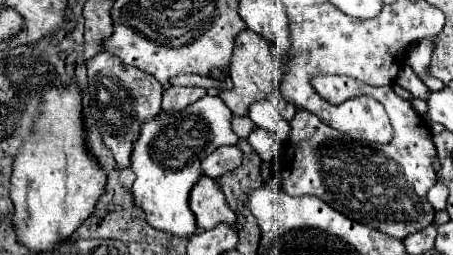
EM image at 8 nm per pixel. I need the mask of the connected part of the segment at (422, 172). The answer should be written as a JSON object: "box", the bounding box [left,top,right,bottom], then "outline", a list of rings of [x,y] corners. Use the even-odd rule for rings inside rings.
{"box":[273,87,437,239],"outline":[[[371,87],[367,95],[373,95],[389,115],[393,127],[393,139],[389,143],[355,141],[319,121],[311,111],[299,109],[291,121],[287,167],[275,169],[273,177],[281,181],[289,195],[321,197],[353,221],[371,225],[389,237],[405,239],[433,223],[435,209],[425,201],[429,187],[437,183],[433,169],[437,151],[429,125],[425,125],[423,117],[407,99],[399,97],[391,87]],[[377,209],[389,209],[389,213]]]}

